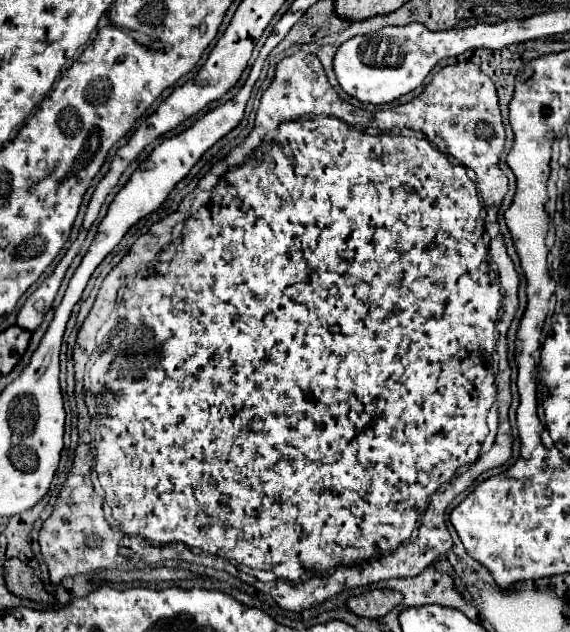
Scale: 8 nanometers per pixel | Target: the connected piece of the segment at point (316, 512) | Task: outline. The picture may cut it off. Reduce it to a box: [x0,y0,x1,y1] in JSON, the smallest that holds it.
[38,51,520,615]

